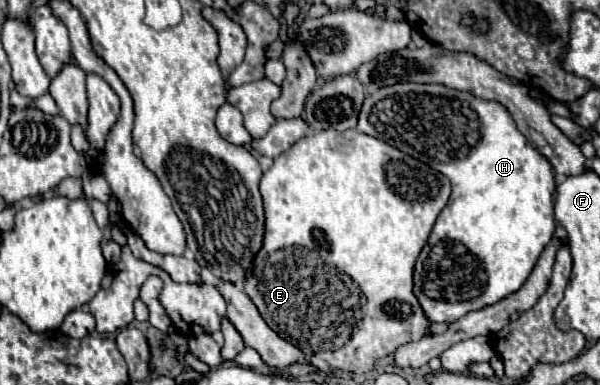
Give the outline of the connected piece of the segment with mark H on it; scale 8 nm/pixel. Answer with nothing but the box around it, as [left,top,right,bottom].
[357,82,557,324]

